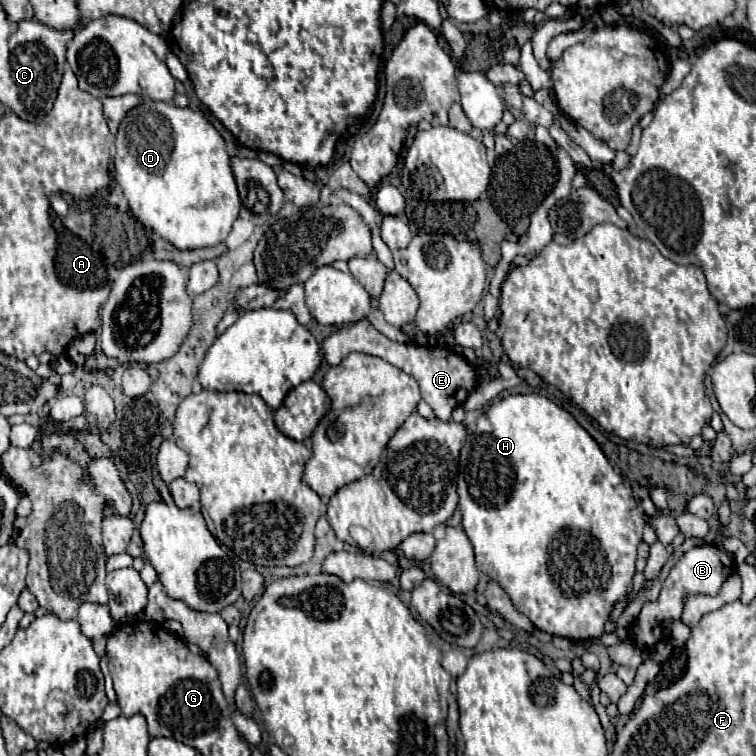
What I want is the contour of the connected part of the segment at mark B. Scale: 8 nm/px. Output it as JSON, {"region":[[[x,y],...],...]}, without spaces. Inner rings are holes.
{"region":[[[700,545],[690,549],[688,553],[682,555],[682,559],[674,565],[674,569],[670,571],[668,579],[664,581],[664,587],[660,591],[660,597],[656,603],[646,603],[640,611],[640,617],[636,621],[636,641],[648,649],[652,649],[660,639],[662,639],[662,621],[664,619],[680,619],[682,615],[682,597],[690,595],[690,593],[718,593],[718,589],[722,587],[722,583],[726,581],[726,577],[732,573],[732,557],[716,547],[716,545]],[[648,625],[648,633],[642,631],[642,627]]]}

